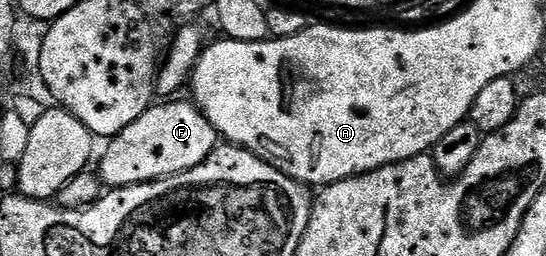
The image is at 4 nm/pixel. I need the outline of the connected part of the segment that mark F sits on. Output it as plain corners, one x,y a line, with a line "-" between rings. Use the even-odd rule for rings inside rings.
165,100
162,106
153,104
133,124
108,139
109,147
99,169
99,177
106,187
134,186
187,172
213,154
219,145
217,129
192,101
177,101
181,100

